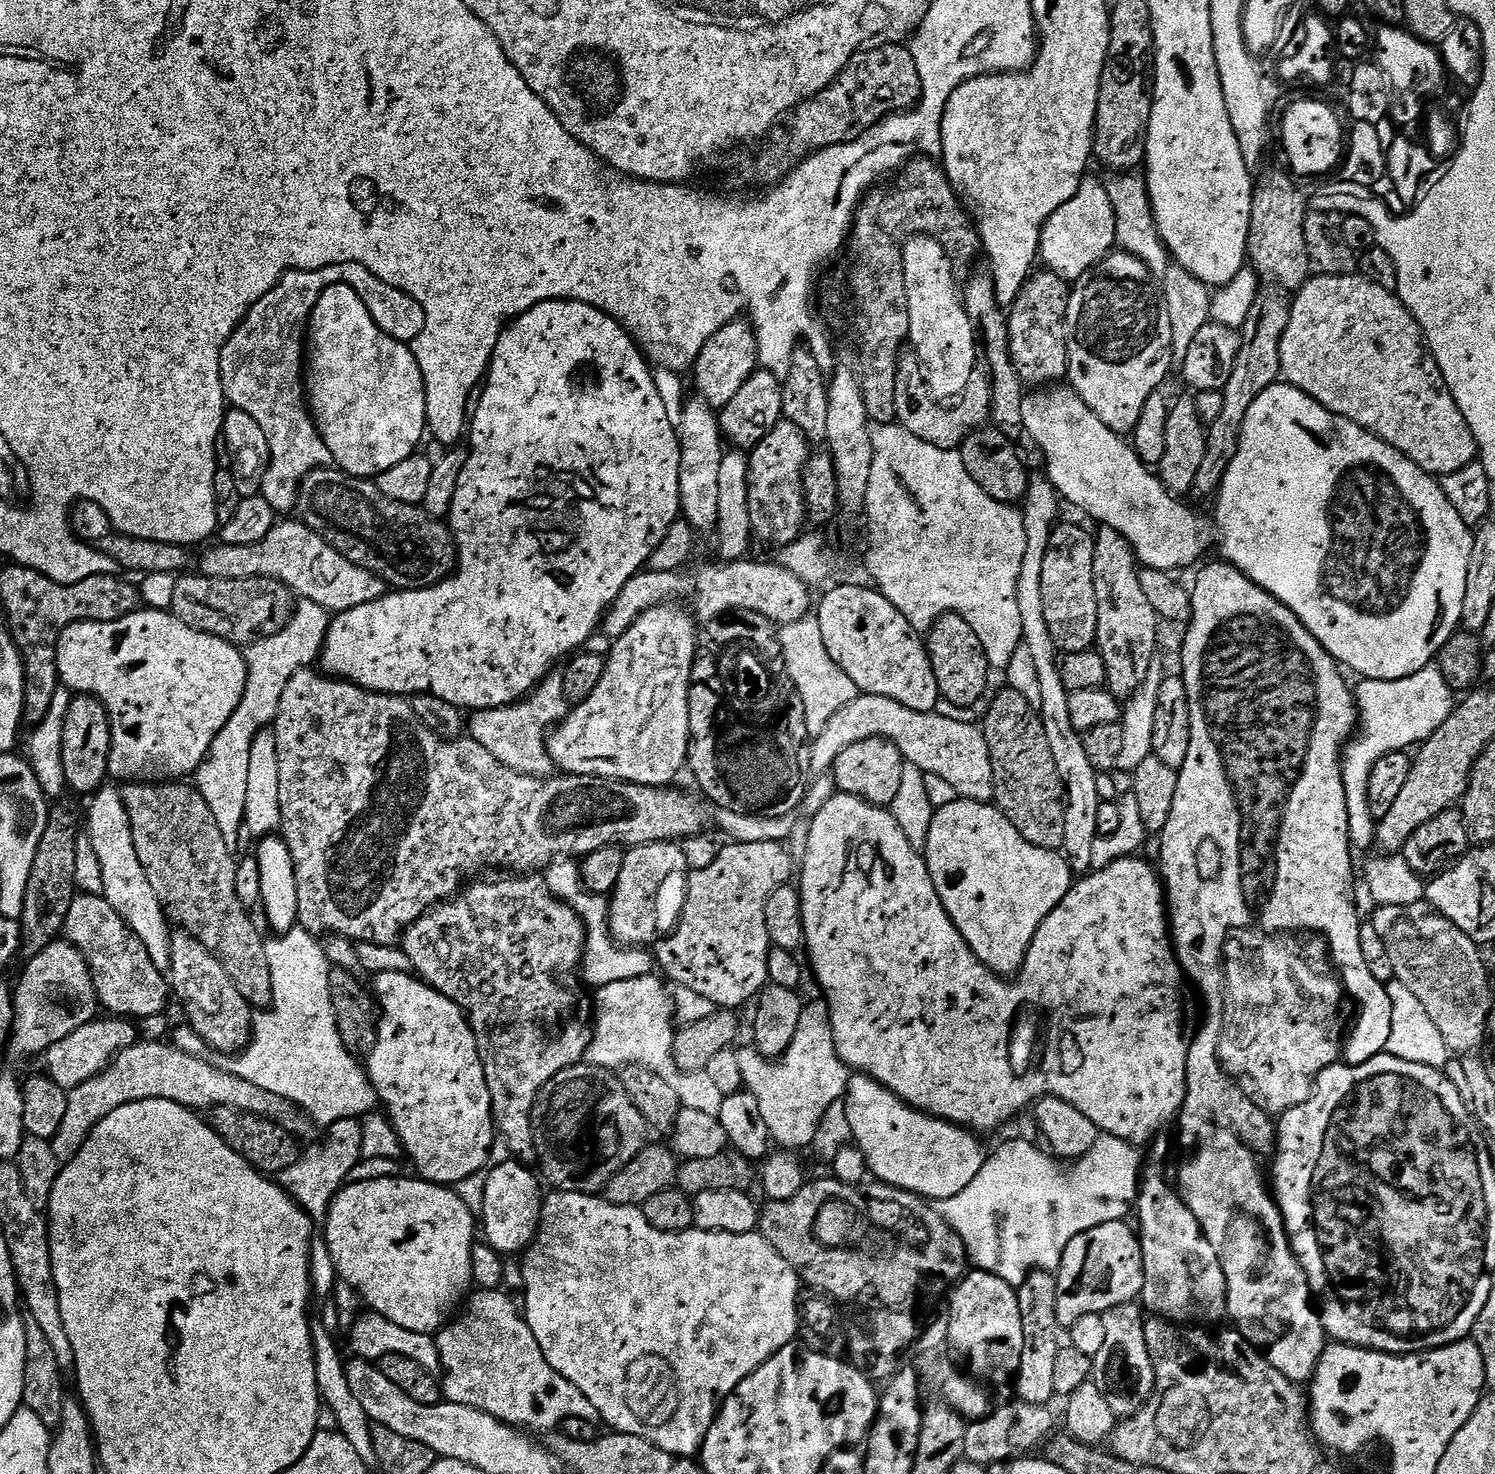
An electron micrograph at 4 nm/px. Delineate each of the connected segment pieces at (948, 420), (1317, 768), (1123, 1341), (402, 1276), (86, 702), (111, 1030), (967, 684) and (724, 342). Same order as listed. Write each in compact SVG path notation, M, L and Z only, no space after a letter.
M907 362L901 363L896 368L896 393L894 394L896 420L903 428L910 430L910 434L914 434L914 438L922 438L922 442L930 442L930 446L959 449L969 434L989 423L992 415L991 376L987 374L973 375L960 403L955 405L957 408L953 412L947 412L944 409L947 407L930 395L924 383L923 375L919 371L913 368L912 372L912 368Z
M1219 562L1220 564L1208 564L1196 576L1196 585L1191 585L1190 595L1192 598L1192 618L1186 625L1188 633L1184 636L1184 649L1180 652L1180 664L1184 667L1182 679L1186 686L1186 692L1190 698L1190 750L1186 754L1186 762L1178 769L1178 790L1174 794L1174 806L1170 806L1170 818L1166 822L1163 832L1159 833L1160 840L1160 864L1158 871L1166 893L1166 915L1170 929L1170 943L1172 951L1176 953L1176 963L1179 964L1181 973L1200 991L1204 999L1204 1029L1188 1040L1188 1057L1186 1058L1186 1098L1178 1117L1180 1124L1180 1144L1188 1157L1180 1168L1180 1184L1178 1191L1184 1197L1184 1204L1198 1218L1210 1246L1218 1254L1222 1262L1222 1270L1226 1274L1226 1286L1228 1287L1228 1310L1227 1315L1236 1319L1235 1327L1245 1336L1250 1343L1264 1353L1265 1358L1286 1378L1293 1380L1295 1384L1307 1385L1316 1373L1318 1362L1324 1354L1326 1347L1326 1333L1324 1324L1320 1321L1320 1314L1317 1305L1314 1303L1312 1287L1308 1284L1306 1274L1302 1270L1300 1260L1294 1254L1292 1244L1288 1241L1288 1232L1284 1229L1284 1215L1280 1213L1280 1206L1276 1203L1276 1197L1270 1191L1269 1181L1266 1179L1266 1162L1264 1156L1271 1157L1276 1150L1277 1125L1273 1117L1263 1107L1258 1106L1257 1101L1251 1095L1247 1096L1239 1088L1237 1081L1224 1071L1220 1065L1218 1055L1218 1022L1223 1021L1224 1006L1226 1003L1226 989L1224 987L1224 946L1229 939L1228 932L1228 900L1237 900L1244 912L1264 912L1263 927L1272 934L1296 934L1300 932L1317 932L1324 936L1325 940L1332 944L1332 956L1340 967L1338 979L1343 991L1348 992L1360 1003L1360 1025L1349 1031L1346 1036L1346 1043L1342 1048L1342 1056L1349 1064L1361 1064L1370 1062L1370 1058L1381 1055L1387 1049L1390 1042L1390 1026L1394 1018L1394 1010L1390 1002L1390 994L1385 984L1378 982L1370 969L1366 967L1366 958L1353 956L1348 958L1346 952L1358 954L1362 950L1362 938L1360 937L1360 926L1362 917L1352 901L1352 852L1354 853L1354 841L1350 831L1348 819L1348 795L1344 789L1344 770L1342 767L1342 749L1347 745L1350 737L1358 728L1358 709L1353 689L1348 688L1344 681L1345 673L1336 659L1320 645L1318 638L1306 630L1306 626L1294 613L1289 610L1278 598L1274 598L1266 589L1258 587L1252 579L1244 572L1239 572L1232 564Z
M1139 1303L1114 1306L1102 1315L1102 1323L1106 1335L1102 1350L1092 1357L1092 1380L1102 1390L1110 1410L1114 1410L1117 1418L1127 1418L1138 1414L1142 1406L1152 1397L1156 1385L1154 1362L1150 1358L1150 1350L1146 1346L1146 1330L1144 1322L1146 1312Z
M401 1174L399 1176L378 1178L377 1180L358 1180L346 1183L329 1206L328 1218L322 1225L322 1237L333 1256L337 1277L343 1283L349 1284L356 1292L357 1297L363 1303L365 1300L372 1307L369 1309L375 1315L384 1316L390 1322L394 1322L394 1326L402 1326L402 1330L414 1330L418 1334L432 1336L457 1315L458 1309L465 1303L466 1297L473 1287L470 1254L472 1253L472 1245L477 1243L478 1240L478 1222L456 1190L443 1184L432 1184L429 1180L419 1178L407 1180L406 1176Z
M73 695L66 722L62 730L62 766L64 767L64 782L69 789L81 792L85 798L105 787L110 776L108 763L112 757L112 721L108 719L108 711L101 700L95 700L92 696Z
M93 1018L86 1026L74 1030L74 1034L70 1034L70 1038L62 1038L62 1042L48 1048L46 1075L60 1088L71 1090L82 1086L82 1082L94 1078L99 1072L105 1072L122 1050L131 1048L133 1044L137 1043L136 1028L132 1025L135 1023L131 1019L100 1019Z
M947 612L934 622L934 626L926 633L928 657L934 670L934 678L938 678L938 690L941 697L954 706L976 708L988 688L990 669L986 650L982 650L982 642L978 634L974 634L970 622L953 612Z
M742 318L730 320L703 344L702 353L692 367L692 375L694 374L698 388L697 395L714 410L724 408L745 385L746 379L757 371L758 356L757 338L750 322Z

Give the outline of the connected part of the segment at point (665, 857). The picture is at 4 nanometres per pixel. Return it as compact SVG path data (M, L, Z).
M657 840L654 844L637 844L629 847L625 851L622 875L618 878L618 886L612 891L608 910L608 928L615 943L620 946L655 945L661 935L660 924L666 923L668 915L672 912L672 900L683 901L684 893L688 890L686 879L688 871L687 862L683 858L683 850L679 843Z

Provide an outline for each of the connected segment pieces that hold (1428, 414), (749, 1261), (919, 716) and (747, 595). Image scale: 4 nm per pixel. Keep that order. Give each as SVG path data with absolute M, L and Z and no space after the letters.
M1316 274L1309 278L1300 291L1291 297L1286 334L1282 334L1280 371L1287 383L1302 390L1324 408L1329 408L1334 414L1346 417L1350 422L1362 426L1367 432L1373 432L1375 436L1397 448L1403 456L1413 460L1424 472L1431 472L1437 478L1454 474L1477 459L1478 445L1476 436L1468 425L1468 417L1453 398L1452 389L1448 387L1443 374L1440 373L1440 367L1436 365L1436 359L1429 352L1424 333L1421 332L1418 322L1409 314L1408 307L1401 302L1395 291L1378 286L1362 275L1321 276Z
M552 1190L543 1197L541 1206L540 1225L536 1231L536 1236L532 1243L528 1245L523 1253L524 1259L524 1289L522 1295L526 1300L526 1308L522 1313L525 1320L528 1321L530 1330L534 1330L534 1338L538 1338L538 1346L542 1346L542 1354L546 1354L546 1362L550 1362L550 1366L554 1366L554 1370L558 1370L558 1374L562 1374L562 1378L566 1378L574 1386L578 1386L578 1390L582 1390L582 1394L590 1402L590 1406L594 1406L597 1417L601 1421L605 1420L609 1424L612 1432L621 1432L622 1434L634 1434L638 1438L646 1438L646 1442L650 1442L654 1446L658 1446L662 1450L666 1450L675 1456L695 1457L699 1453L700 1448L704 1445L706 1434L710 1430L710 1426L716 1420L716 1414L720 1411L720 1405L731 1396L732 1391L739 1386L745 1378L750 1374L754 1374L754 1370L758 1370L758 1366L762 1366L762 1362L769 1360L778 1350L782 1350L787 1344L793 1343L797 1338L796 1331L801 1331L800 1309L798 1307L802 1299L802 1281L797 1268L786 1262L774 1248L761 1236L759 1231L750 1233L726 1233L726 1232L704 1232L702 1229L693 1226L689 1232L663 1232L662 1230L654 1230L654 1226L650 1226L650 1222L646 1222L643 1211L639 1207L630 1205L612 1205L605 1198L601 1198L596 1194L587 1192L562 1192Z
M857 694L854 702L842 706L842 710L838 710L838 714L826 722L826 730L815 736L810 744L810 752L813 752L811 771L816 774L831 772L832 763L838 754L842 754L842 750L866 738L894 742L913 769L950 782L957 793L972 794L975 788L993 787L994 770L990 750L986 746L983 731L975 723L967 724L946 718L939 711L910 710L910 706L894 702L894 698L882 698L874 694Z
M745 558L728 563L715 562L709 568L704 568L696 576L696 608L694 616L697 621L707 622L716 616L725 616L728 612L738 610L754 610L754 614L762 614L762 618L770 618L770 622L777 626L783 626L790 622L798 622L805 619L813 611L814 596L810 593L809 585L798 578L798 574L790 574L779 562L772 564L759 564L753 558Z

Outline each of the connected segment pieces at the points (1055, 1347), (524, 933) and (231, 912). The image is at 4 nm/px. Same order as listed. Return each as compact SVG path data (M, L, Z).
M1031 1272L1016 1288L1019 1313L1022 1314L1023 1349L1021 1364L1014 1373L1016 1380L1015 1395L1028 1404L1053 1403L1054 1365L1062 1347L1062 1329L1058 1322L1058 1286L1056 1278L1050 1272Z
M508 874L505 880L480 880L477 884L469 883L455 898L445 900L436 905L430 911L425 912L422 918L404 929L402 933L402 951L407 958L411 971L425 984L429 984L437 992L450 998L464 1011L468 1017L468 1025L472 1033L476 1035L478 1042L478 1054L482 1058L482 1070L486 1074L486 1086L490 1090L490 1102L492 1103L492 1118L495 1131L504 1139L504 1144L509 1148L511 1155L521 1162L536 1160L536 1147L532 1141L532 1107L536 1104L538 1094L562 1070L572 1068L581 1063L587 1057L588 1046L594 1035L593 1025L584 1016L576 1013L576 1007L580 1004L580 988L582 989L581 964L584 961L584 953L588 942L588 934L580 915L568 904L564 904L548 889L548 883L540 874Z
M186 782L167 784L133 784L121 787L123 805L130 818L131 834L138 860L146 872L154 894L165 907L168 918L181 929L206 946L218 958L223 970L238 989L238 994L246 998L256 1010L266 1010L273 1000L273 983L270 979L270 964L266 957L266 938L249 917L249 911L242 906L235 889L235 875L238 860L233 850L228 848L218 823L197 788Z

